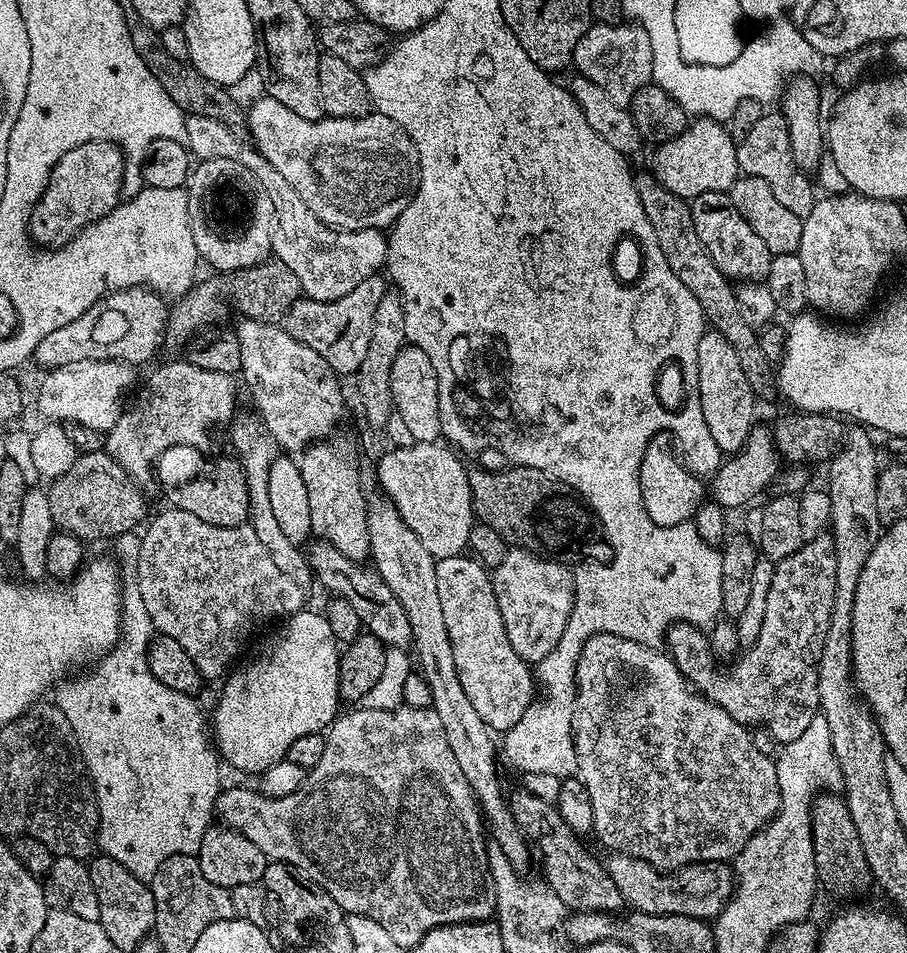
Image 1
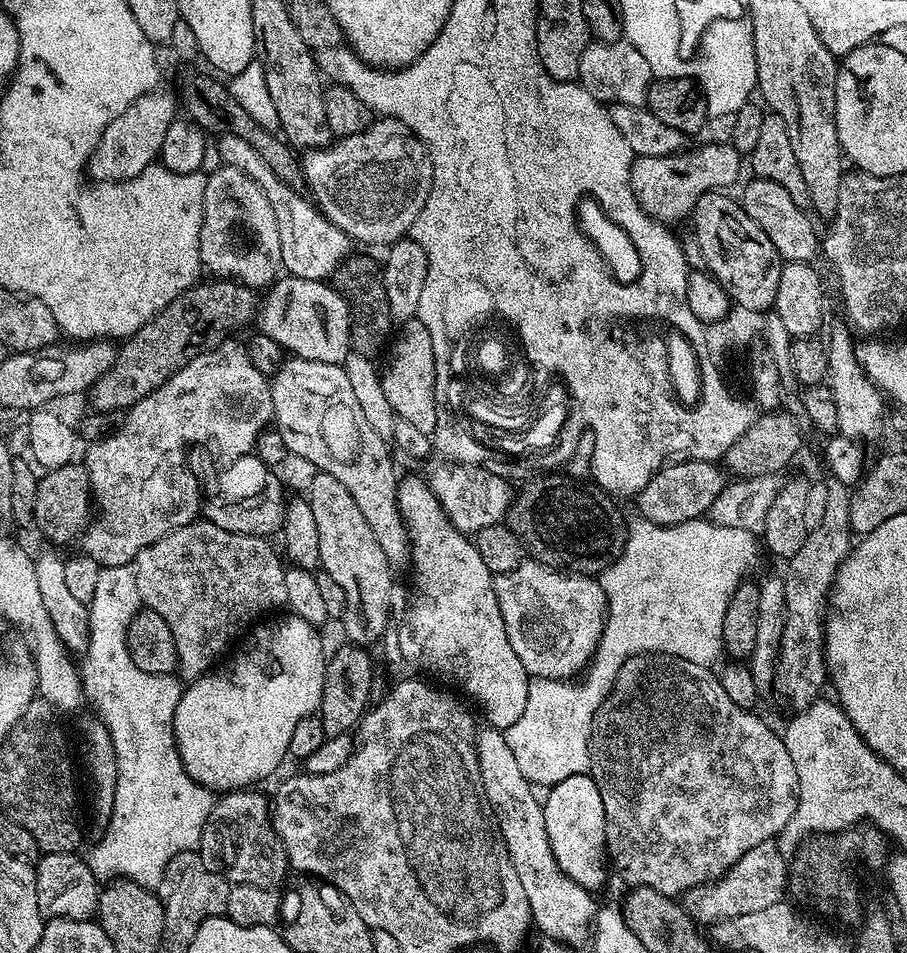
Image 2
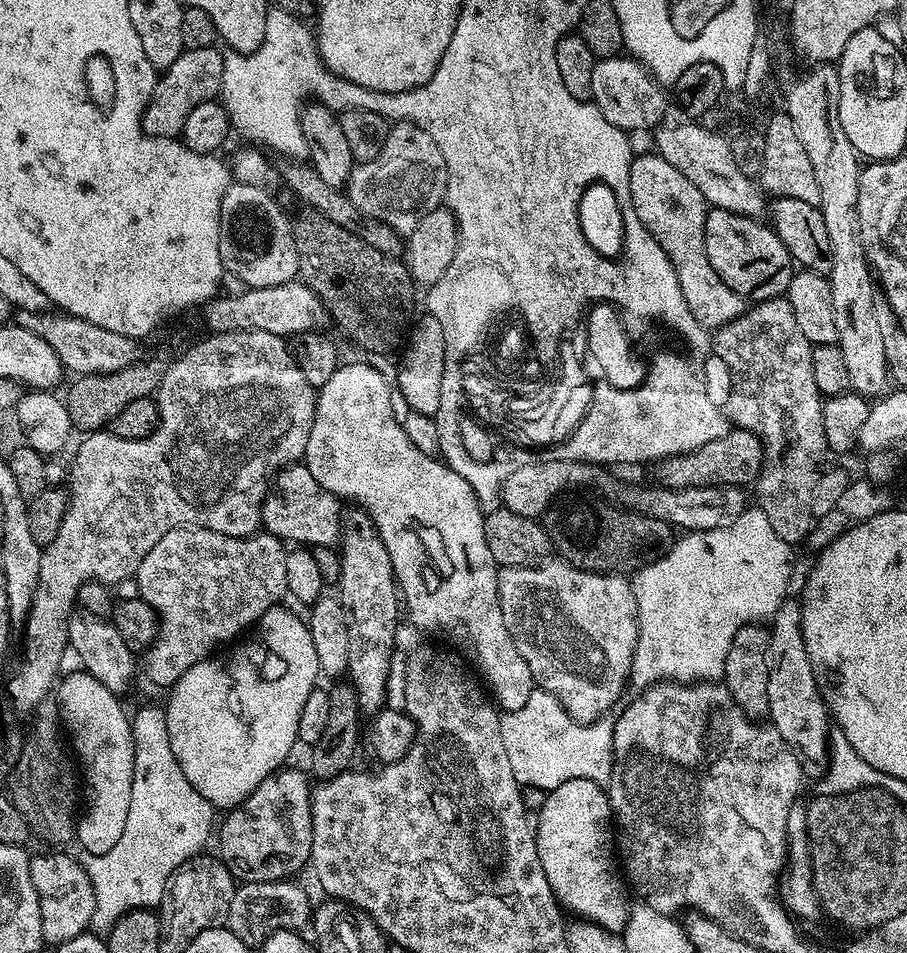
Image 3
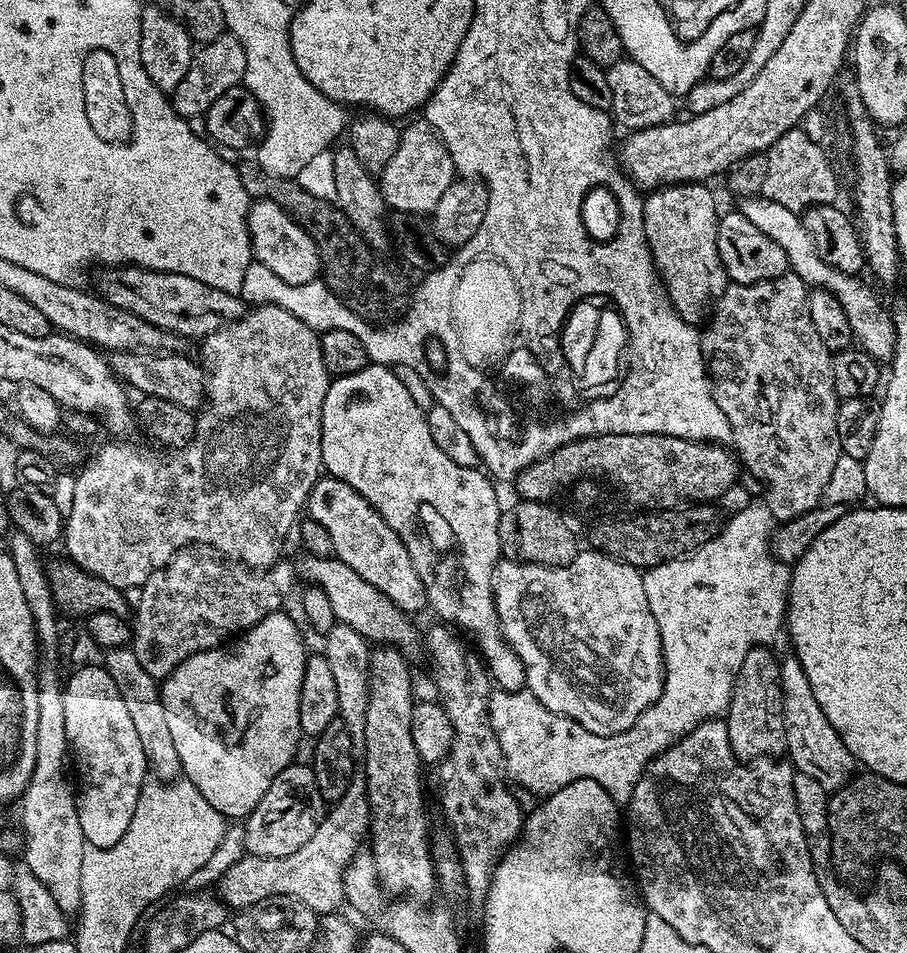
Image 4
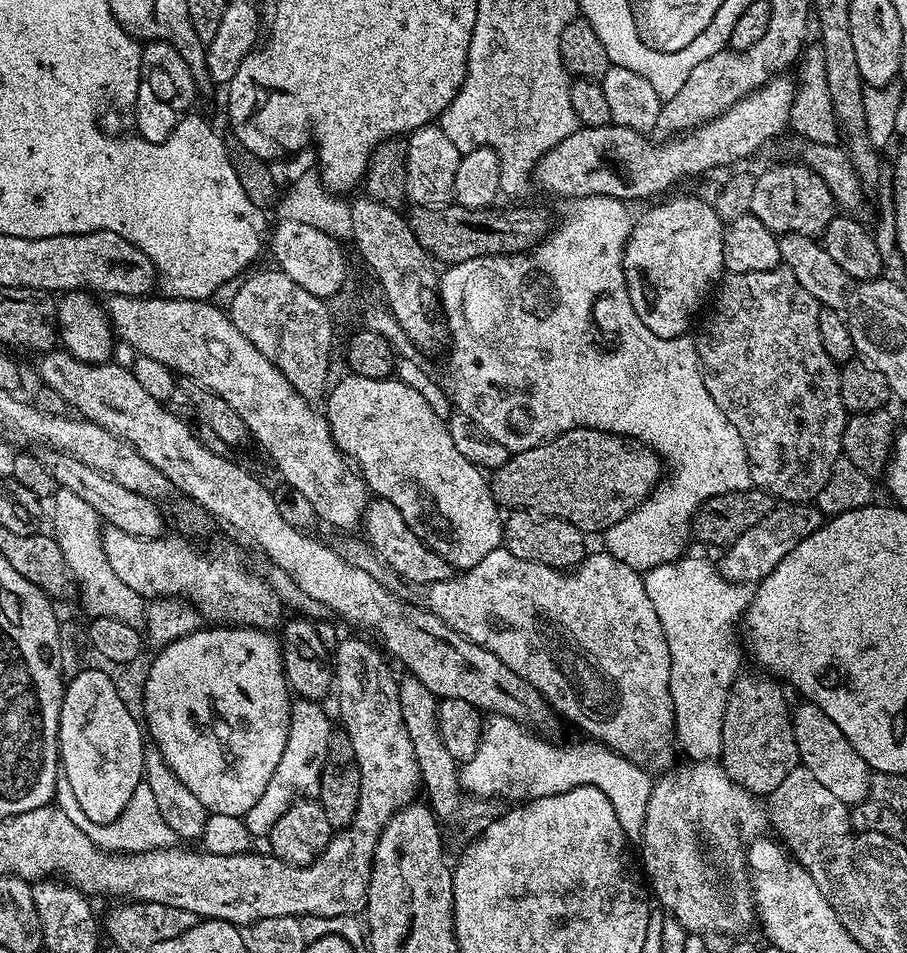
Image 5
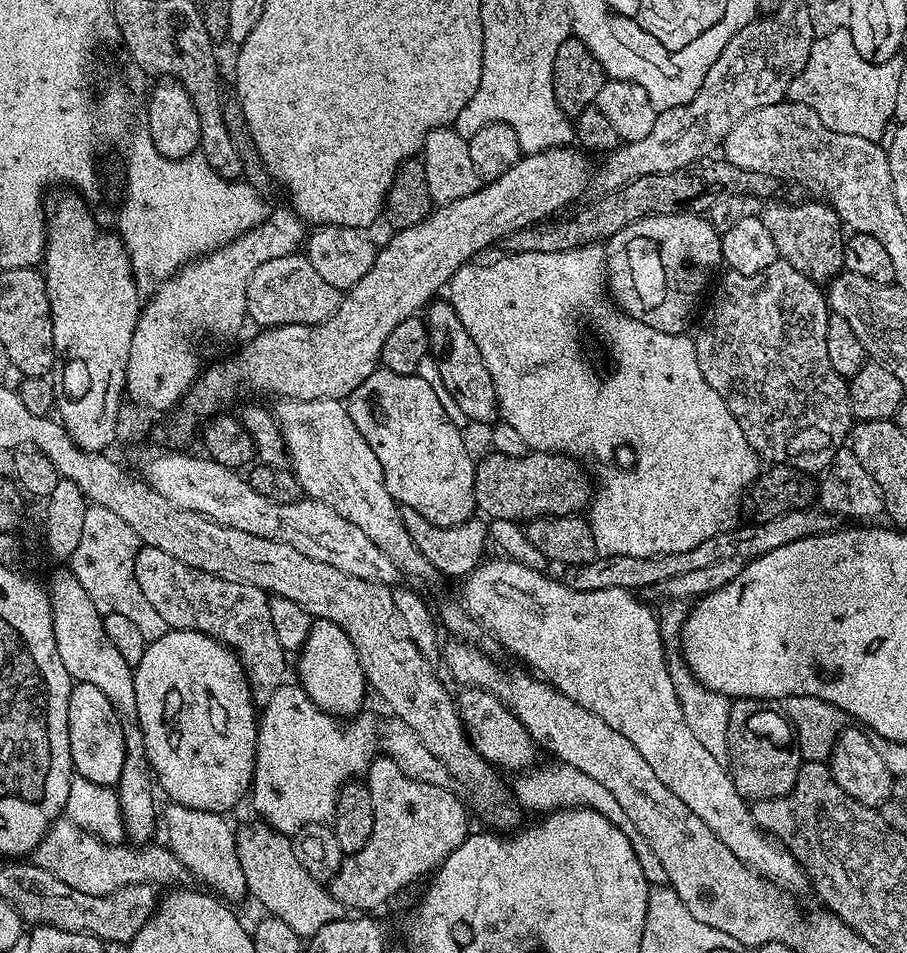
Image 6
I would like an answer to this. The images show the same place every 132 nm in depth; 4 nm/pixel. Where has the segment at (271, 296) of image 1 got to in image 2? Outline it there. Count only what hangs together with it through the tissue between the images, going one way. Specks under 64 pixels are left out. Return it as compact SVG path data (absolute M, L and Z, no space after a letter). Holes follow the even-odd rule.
M212 278L209 284L195 283L123 341L124 348L122 344L117 351L114 366L110 366L90 389L91 407L98 412L120 412L158 390L158 386L198 358L198 354L214 350L236 334L232 332L246 327L251 320L253 323L258 316L256 296L247 284L231 278Z

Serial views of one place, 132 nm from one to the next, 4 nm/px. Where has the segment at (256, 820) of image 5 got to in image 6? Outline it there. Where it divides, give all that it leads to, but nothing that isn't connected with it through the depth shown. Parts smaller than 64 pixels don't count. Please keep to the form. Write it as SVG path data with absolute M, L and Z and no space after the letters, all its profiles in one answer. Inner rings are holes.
M296 682L282 683L274 690L258 716L256 765L250 789L252 808L263 823L290 837L307 824L328 824L341 788L359 777L359 772L367 773L379 744L401 766L407 765L408 752L421 751L406 722L392 718L389 724L379 724L364 715L345 723L322 711Z

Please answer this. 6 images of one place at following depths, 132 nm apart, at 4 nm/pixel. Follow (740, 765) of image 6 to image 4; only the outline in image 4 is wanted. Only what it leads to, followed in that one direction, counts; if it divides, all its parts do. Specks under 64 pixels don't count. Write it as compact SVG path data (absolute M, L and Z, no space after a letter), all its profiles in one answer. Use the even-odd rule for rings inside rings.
M768 646L750 650L750 654L742 658L742 666L736 671L736 681L732 687L732 697L726 713L726 723L730 746L734 754L744 762L772 758L783 753L786 748L782 690L780 689L780 660L771 652L772 650Z

